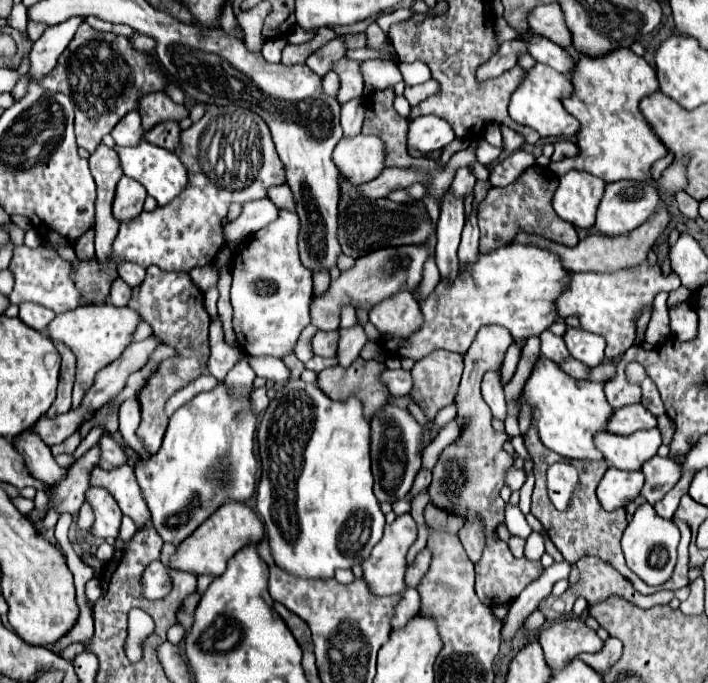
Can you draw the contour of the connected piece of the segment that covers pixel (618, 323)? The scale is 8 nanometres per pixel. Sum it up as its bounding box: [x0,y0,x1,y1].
[557,261,681,361]

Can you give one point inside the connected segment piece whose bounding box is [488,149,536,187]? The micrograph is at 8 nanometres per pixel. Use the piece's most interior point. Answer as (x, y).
(505, 172)

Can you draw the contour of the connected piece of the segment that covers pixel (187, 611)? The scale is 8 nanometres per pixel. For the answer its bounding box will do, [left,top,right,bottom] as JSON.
[177,593,201,629]

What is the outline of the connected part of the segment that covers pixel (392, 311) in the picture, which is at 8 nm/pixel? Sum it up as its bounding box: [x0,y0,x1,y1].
[369,291,423,339]

